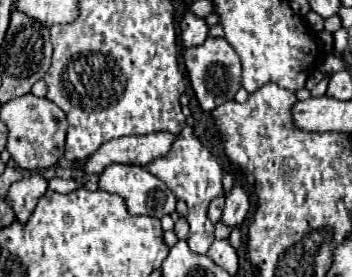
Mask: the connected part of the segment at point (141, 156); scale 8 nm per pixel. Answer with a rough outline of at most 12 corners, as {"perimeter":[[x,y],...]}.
{"perimeter":[[149,133],[103,143],[81,169],[149,165],[169,153],[177,135]]}

